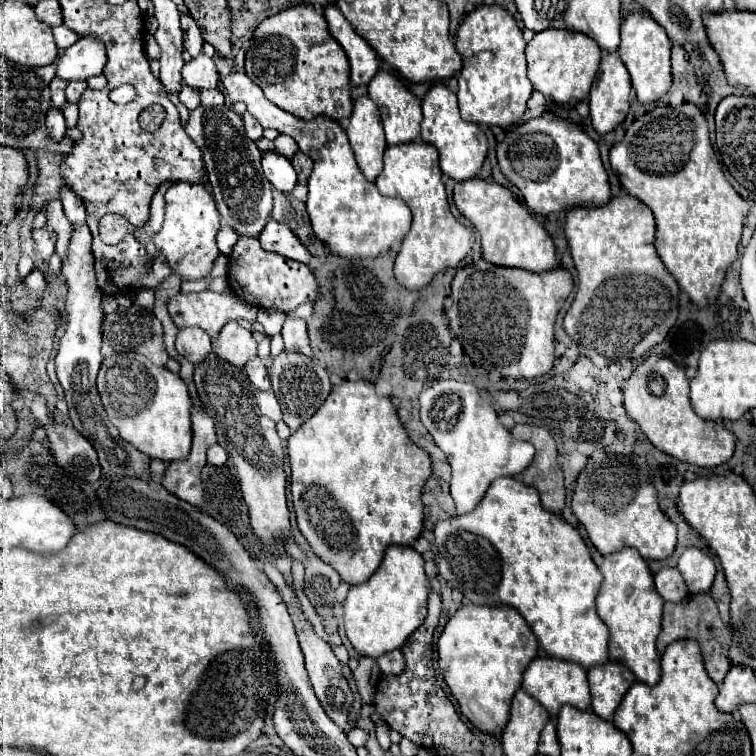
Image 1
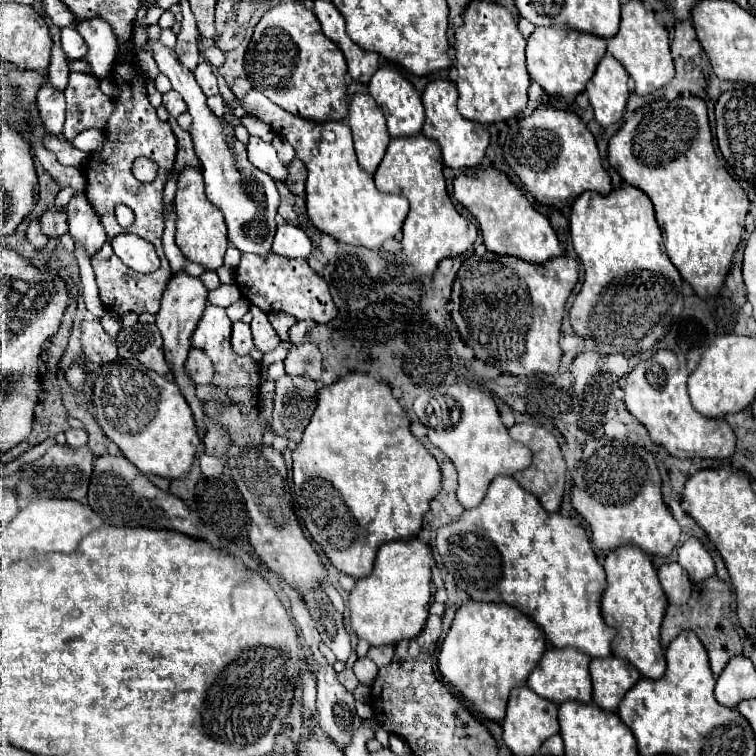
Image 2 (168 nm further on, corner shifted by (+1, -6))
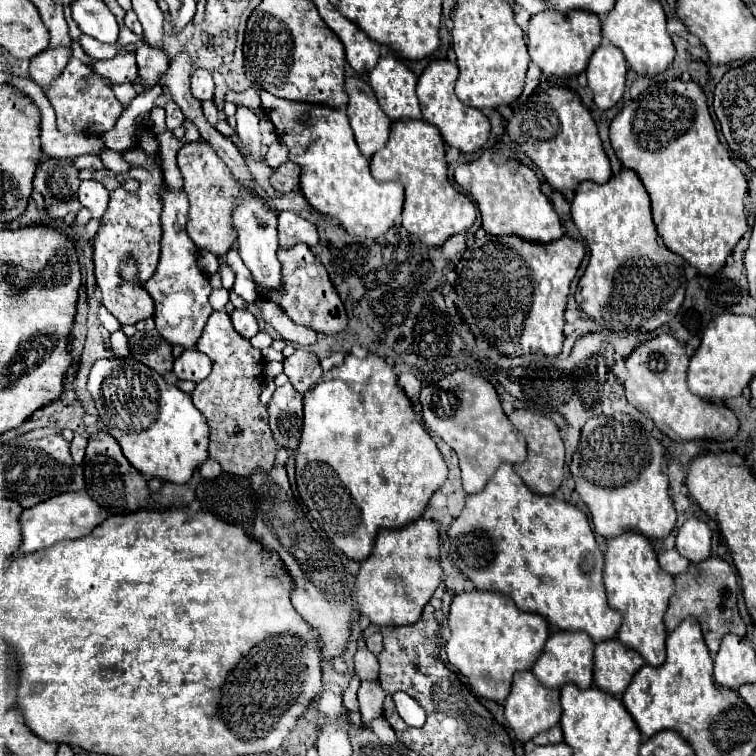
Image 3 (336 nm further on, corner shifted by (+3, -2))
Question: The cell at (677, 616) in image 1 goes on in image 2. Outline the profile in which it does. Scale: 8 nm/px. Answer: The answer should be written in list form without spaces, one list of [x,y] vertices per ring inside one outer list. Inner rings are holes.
[[[717,575],[709,577],[701,583],[693,585],[693,593],[685,605],[669,605],[667,615],[661,625],[661,645],[667,647],[671,639],[675,639],[681,631],[695,631],[701,643],[705,645],[711,661],[713,675],[719,675],[721,669],[727,665],[727,661],[735,655],[743,653],[743,639],[737,631],[737,627],[731,621],[731,587],[721,581]]]

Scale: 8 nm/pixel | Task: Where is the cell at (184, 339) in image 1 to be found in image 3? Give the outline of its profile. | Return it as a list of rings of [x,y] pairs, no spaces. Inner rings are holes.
[[[185,349],[175,361],[173,373],[177,375],[177,379],[189,379],[199,383],[211,373],[211,359],[207,359],[205,353],[197,349]]]

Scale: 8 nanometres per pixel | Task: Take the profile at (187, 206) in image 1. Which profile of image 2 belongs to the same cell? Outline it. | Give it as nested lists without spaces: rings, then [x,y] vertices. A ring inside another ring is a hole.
[[[185,167],[179,173],[175,207],[177,207],[177,247],[185,251],[185,257],[189,261],[205,265],[207,271],[217,271],[223,265],[229,239],[221,211],[215,209],[215,205],[205,197],[205,183],[199,167]]]

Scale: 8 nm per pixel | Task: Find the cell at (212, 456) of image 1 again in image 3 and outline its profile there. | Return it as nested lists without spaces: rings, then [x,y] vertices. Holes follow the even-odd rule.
[[[207,459],[207,461],[199,467],[199,471],[201,471],[201,475],[203,475],[203,477],[213,479],[213,477],[217,477],[217,475],[221,473],[221,467],[219,467],[219,463],[217,463],[215,459]]]

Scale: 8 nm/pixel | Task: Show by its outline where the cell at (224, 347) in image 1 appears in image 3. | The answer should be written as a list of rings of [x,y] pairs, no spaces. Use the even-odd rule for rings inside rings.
[[[235,309],[235,311],[231,313],[231,321],[233,321],[235,331],[237,331],[241,337],[245,337],[245,339],[251,339],[253,335],[259,333],[257,319],[255,319],[255,315],[249,313],[249,311],[239,311],[239,309]]]

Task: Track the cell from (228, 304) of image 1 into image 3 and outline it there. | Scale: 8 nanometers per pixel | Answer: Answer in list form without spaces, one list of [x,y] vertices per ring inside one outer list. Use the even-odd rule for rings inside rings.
[[[213,311],[195,345],[213,361],[211,375],[197,383],[191,393],[193,405],[203,413],[209,425],[209,457],[219,461],[225,473],[251,475],[255,469],[271,469],[277,443],[269,429],[267,407],[259,401],[263,383],[263,357],[247,339],[235,333],[225,311]]]

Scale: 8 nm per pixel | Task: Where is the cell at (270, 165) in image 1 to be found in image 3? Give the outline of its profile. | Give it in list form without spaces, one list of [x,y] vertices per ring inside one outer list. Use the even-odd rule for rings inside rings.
[[[237,107],[237,135],[247,151],[247,155],[255,161],[263,161],[265,157],[265,145],[261,143],[261,133],[259,133],[259,117],[249,111],[247,107]]]

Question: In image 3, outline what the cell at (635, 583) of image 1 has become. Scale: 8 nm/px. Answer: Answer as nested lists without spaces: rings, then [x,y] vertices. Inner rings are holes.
[[[621,533],[615,539],[607,541],[605,549],[605,589],[607,589],[607,601],[609,607],[623,613],[623,623],[617,633],[617,639],[629,647],[641,653],[647,665],[661,667],[665,663],[665,625],[663,615],[667,611],[669,597],[673,593],[673,577],[669,573],[663,573],[663,569],[657,563],[657,555],[641,533]]]

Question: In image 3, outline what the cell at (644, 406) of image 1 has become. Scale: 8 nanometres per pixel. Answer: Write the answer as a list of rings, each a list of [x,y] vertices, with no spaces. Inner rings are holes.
[[[659,335],[651,341],[641,343],[627,357],[627,377],[625,393],[627,401],[645,417],[653,419],[655,427],[673,441],[695,441],[695,439],[713,439],[729,441],[739,431],[739,421],[731,409],[723,403],[709,403],[687,389],[687,367],[689,357],[685,355],[683,345],[671,335]]]

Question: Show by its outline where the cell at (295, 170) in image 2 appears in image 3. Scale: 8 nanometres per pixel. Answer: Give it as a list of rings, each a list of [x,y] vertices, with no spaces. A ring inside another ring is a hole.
[[[287,161],[283,163],[281,167],[277,167],[271,175],[271,185],[281,191],[281,193],[287,193],[287,191],[293,191],[297,185],[299,185],[299,175],[301,175],[301,169],[297,163],[293,161]]]

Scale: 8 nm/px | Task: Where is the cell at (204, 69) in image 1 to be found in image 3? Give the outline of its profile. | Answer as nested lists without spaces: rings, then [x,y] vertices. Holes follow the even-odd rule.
[[[195,69],[191,77],[191,93],[197,99],[213,99],[213,77],[207,69]]]

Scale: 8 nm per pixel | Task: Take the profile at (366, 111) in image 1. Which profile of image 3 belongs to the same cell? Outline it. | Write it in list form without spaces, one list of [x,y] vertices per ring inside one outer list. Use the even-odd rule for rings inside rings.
[[[349,77],[345,81],[345,91],[349,95],[347,115],[355,133],[355,141],[363,157],[371,159],[373,153],[385,147],[389,141],[391,121],[381,111],[369,83],[361,81],[359,77]]]

